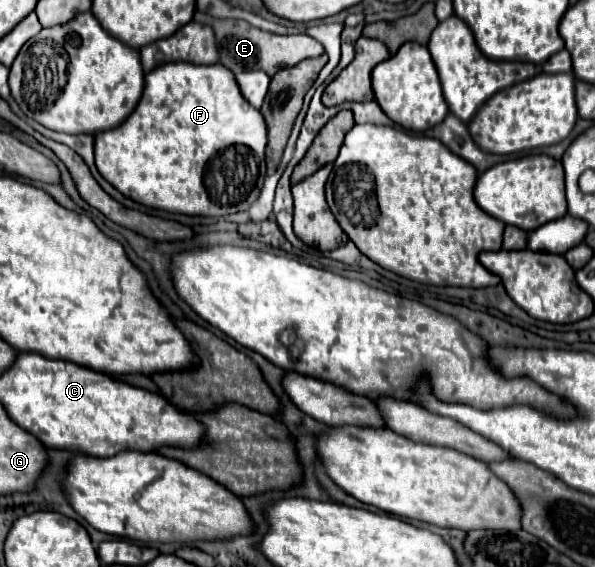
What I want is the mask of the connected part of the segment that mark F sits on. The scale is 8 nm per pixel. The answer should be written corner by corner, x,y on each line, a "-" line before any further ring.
178,61
152,69
146,75
144,93
132,115
118,127
94,135
96,167
122,195
154,209
208,217
246,211
256,201
266,175
264,149
266,125
262,113
244,101
234,73
220,63
194,65

